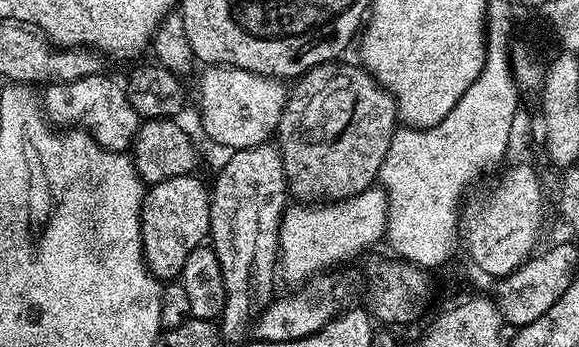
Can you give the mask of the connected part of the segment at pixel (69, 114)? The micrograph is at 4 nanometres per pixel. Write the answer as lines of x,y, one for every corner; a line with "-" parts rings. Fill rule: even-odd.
107,74
86,76
77,82
68,84
48,84
41,92
41,108
46,119
55,126
78,126
91,133
95,141
114,152
127,152
134,145
135,135
139,132
141,118
127,97
126,87
115,80
110,80

